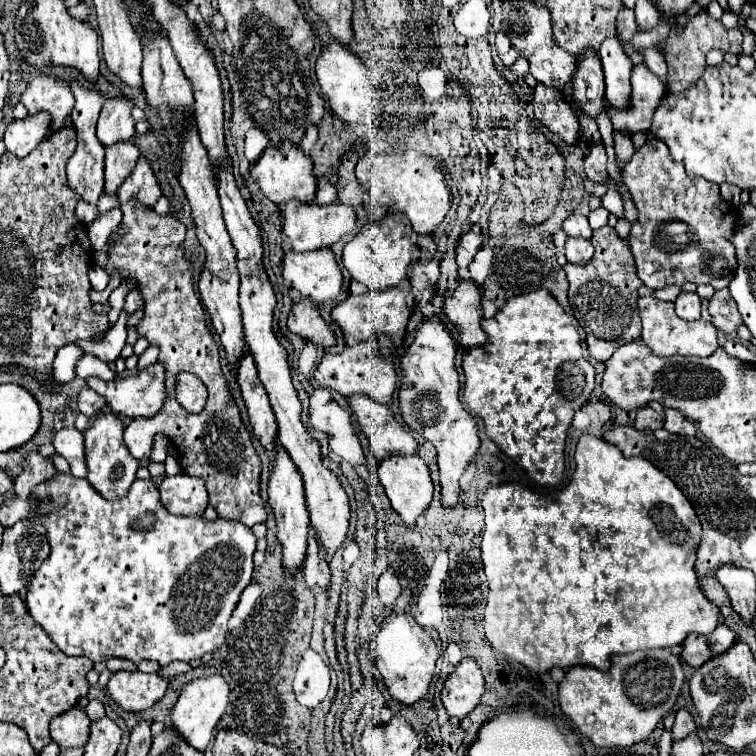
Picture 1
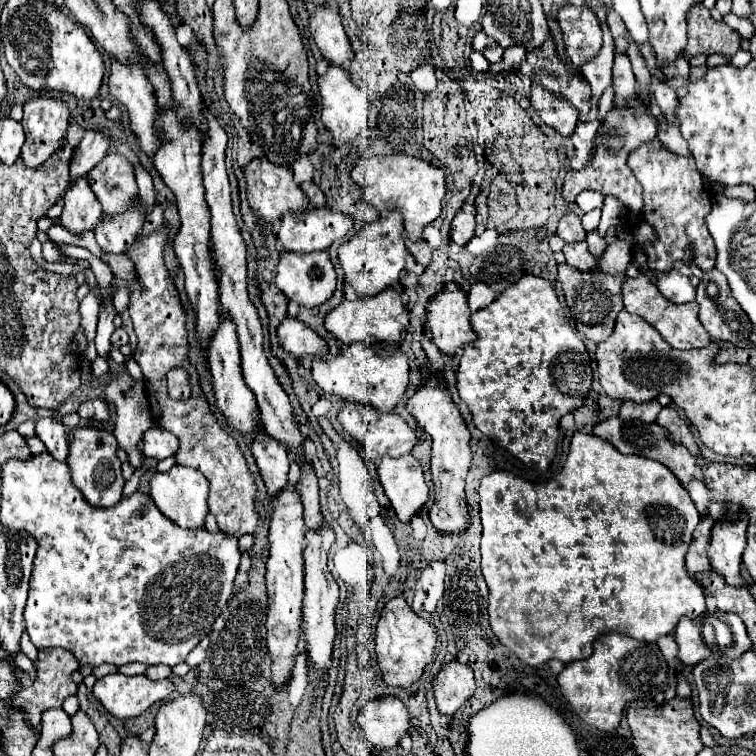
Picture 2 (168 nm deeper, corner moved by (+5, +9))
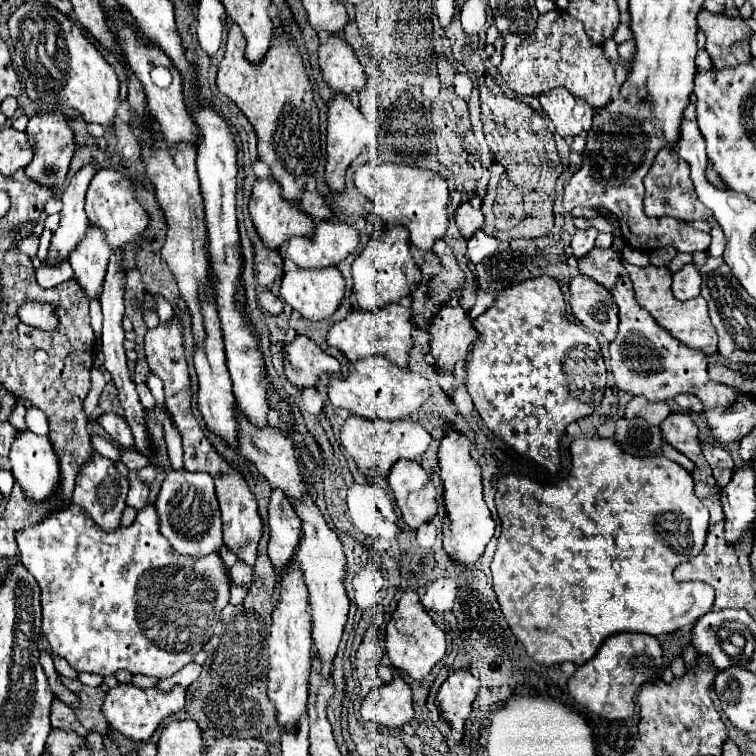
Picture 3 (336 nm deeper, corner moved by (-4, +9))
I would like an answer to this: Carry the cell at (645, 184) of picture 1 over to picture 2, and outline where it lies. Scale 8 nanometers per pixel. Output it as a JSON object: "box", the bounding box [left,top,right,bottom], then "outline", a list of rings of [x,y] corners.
{"box":[627,144,715,272],"outline":[[[651,144],[629,154],[627,166],[633,170],[637,182],[643,186],[643,216],[657,232],[657,240],[641,244],[647,256],[647,266],[655,272],[669,272],[675,262],[695,264],[701,270],[715,268],[715,244],[705,226],[705,216],[711,212],[713,200],[705,188],[705,178],[693,166],[691,156],[669,152],[663,146]]]}

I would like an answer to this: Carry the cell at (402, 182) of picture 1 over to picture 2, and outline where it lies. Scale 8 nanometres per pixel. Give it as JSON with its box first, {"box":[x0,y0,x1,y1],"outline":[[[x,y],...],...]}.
{"box":[351,154,447,240],"outline":[[[409,154],[359,158],[351,170],[351,178],[363,190],[363,200],[375,210],[397,210],[403,214],[409,240],[419,240],[423,228],[441,214],[441,202],[447,194],[443,170]]]}

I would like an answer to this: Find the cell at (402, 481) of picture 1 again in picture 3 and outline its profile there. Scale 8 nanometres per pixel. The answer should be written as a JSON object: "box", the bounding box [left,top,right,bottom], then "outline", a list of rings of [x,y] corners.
{"box":[388,460,436,530],"outline":[[[398,460],[388,474],[388,486],[408,528],[416,530],[436,516],[436,488],[418,462]]]}

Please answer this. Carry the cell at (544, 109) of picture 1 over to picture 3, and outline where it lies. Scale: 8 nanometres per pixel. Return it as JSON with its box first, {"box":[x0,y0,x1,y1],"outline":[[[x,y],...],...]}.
{"box":[538,88,594,136],"outline":[[[554,88],[542,94],[538,100],[560,136],[578,136],[590,130],[594,116],[592,106],[580,98],[574,98],[568,90]]]}

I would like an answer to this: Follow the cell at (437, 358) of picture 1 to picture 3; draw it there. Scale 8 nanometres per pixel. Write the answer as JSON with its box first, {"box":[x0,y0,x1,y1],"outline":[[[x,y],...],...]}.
{"box":[438,430,496,566],"outline":[[[448,430],[448,434],[444,436],[438,450],[438,458],[440,458],[440,478],[444,484],[444,506],[446,506],[446,515],[442,520],[444,550],[456,564],[474,566],[482,558],[486,544],[492,540],[496,528],[490,510],[482,498],[480,466],[470,456],[468,438],[458,434],[456,430]]]}

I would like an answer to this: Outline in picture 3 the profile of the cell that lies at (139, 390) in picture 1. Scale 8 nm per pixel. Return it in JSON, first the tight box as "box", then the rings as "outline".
{"box":[126,472,150,512],"outline":[[[130,472],[128,478],[130,478],[130,492],[126,496],[126,506],[130,506],[136,512],[140,512],[148,504],[148,492],[150,492],[150,488],[142,486],[142,482],[138,482],[136,472]]]}

